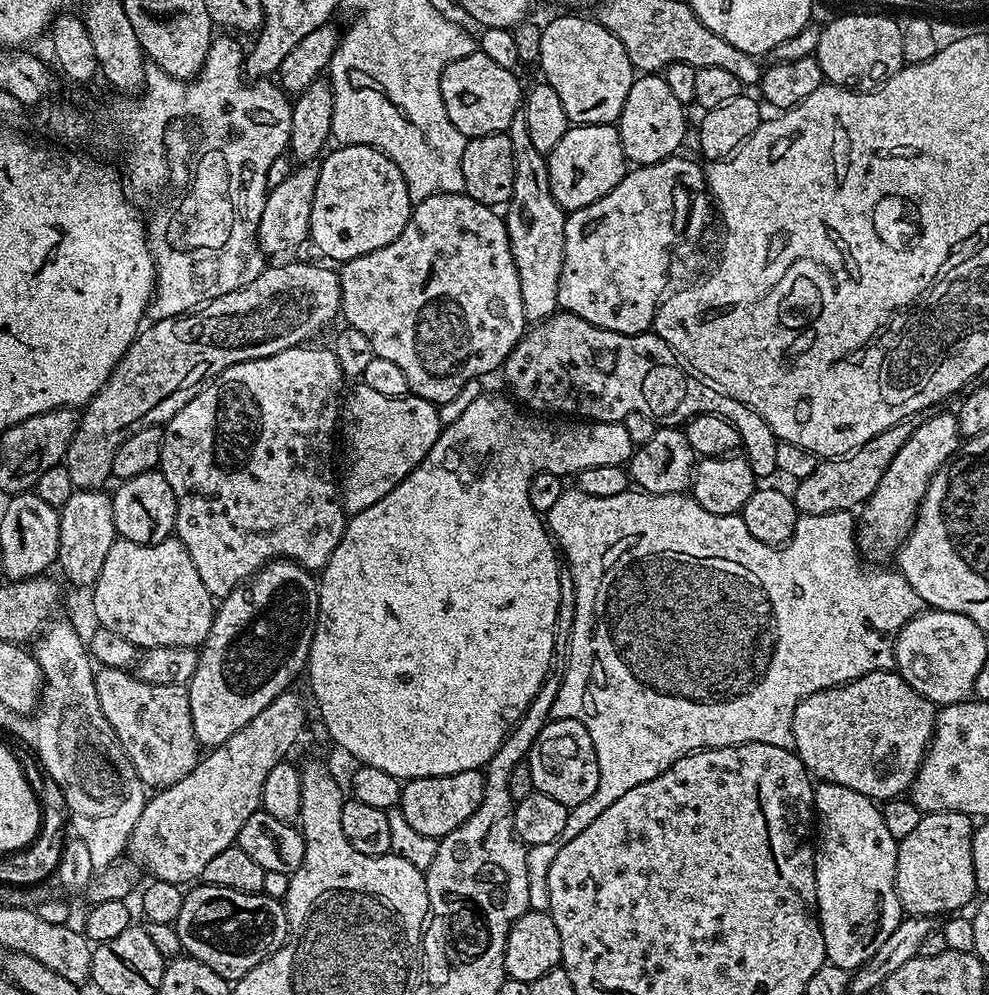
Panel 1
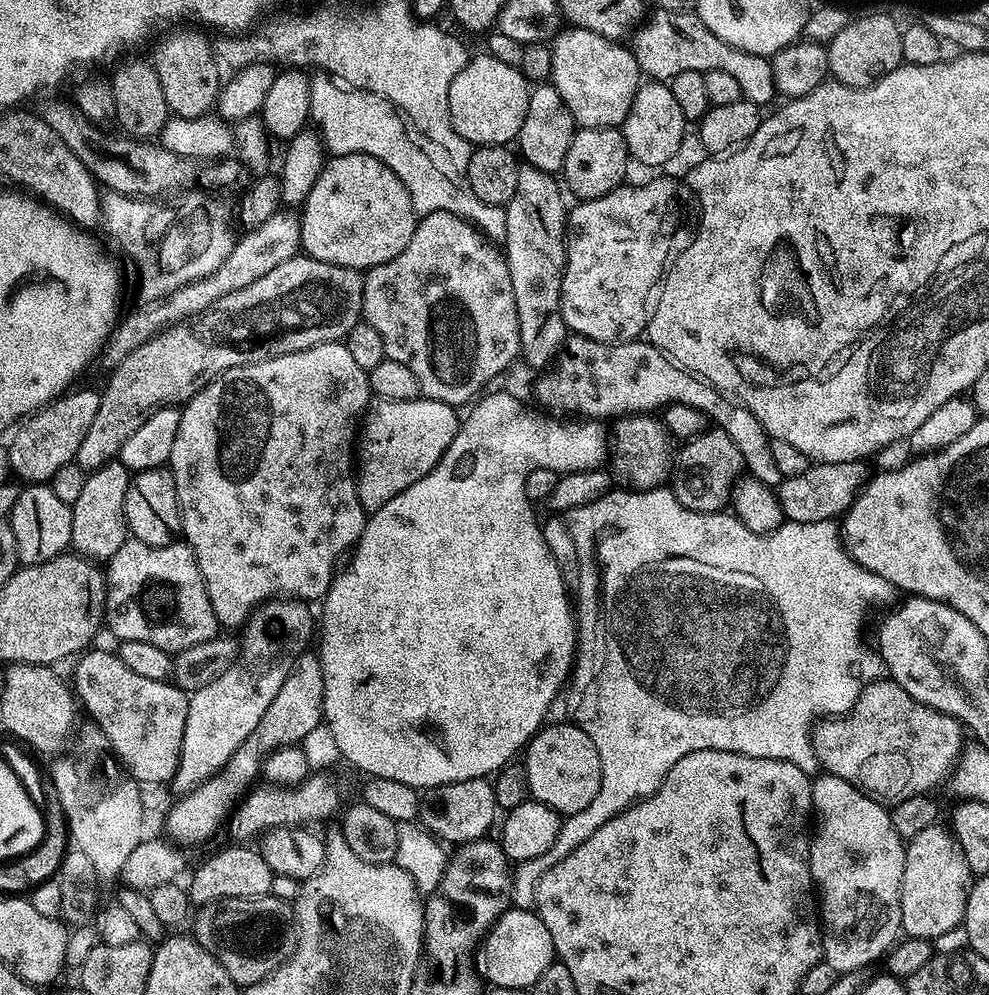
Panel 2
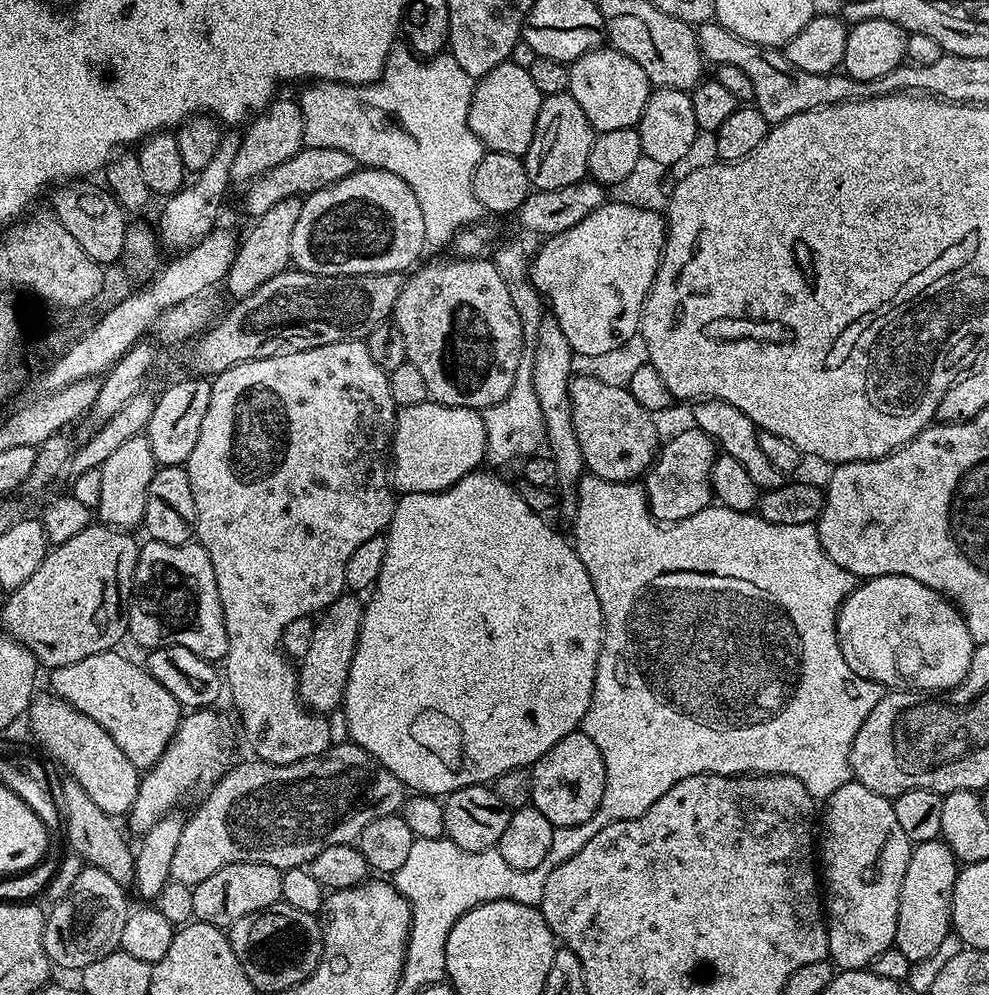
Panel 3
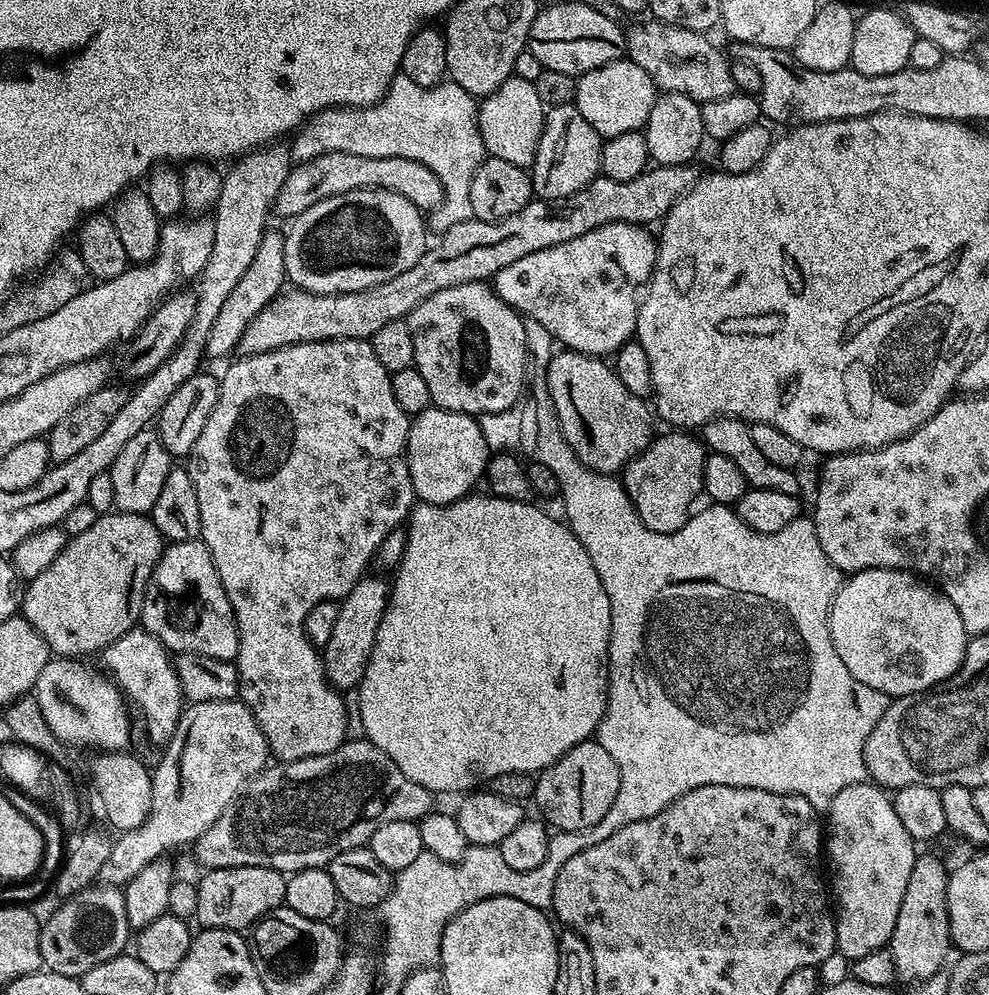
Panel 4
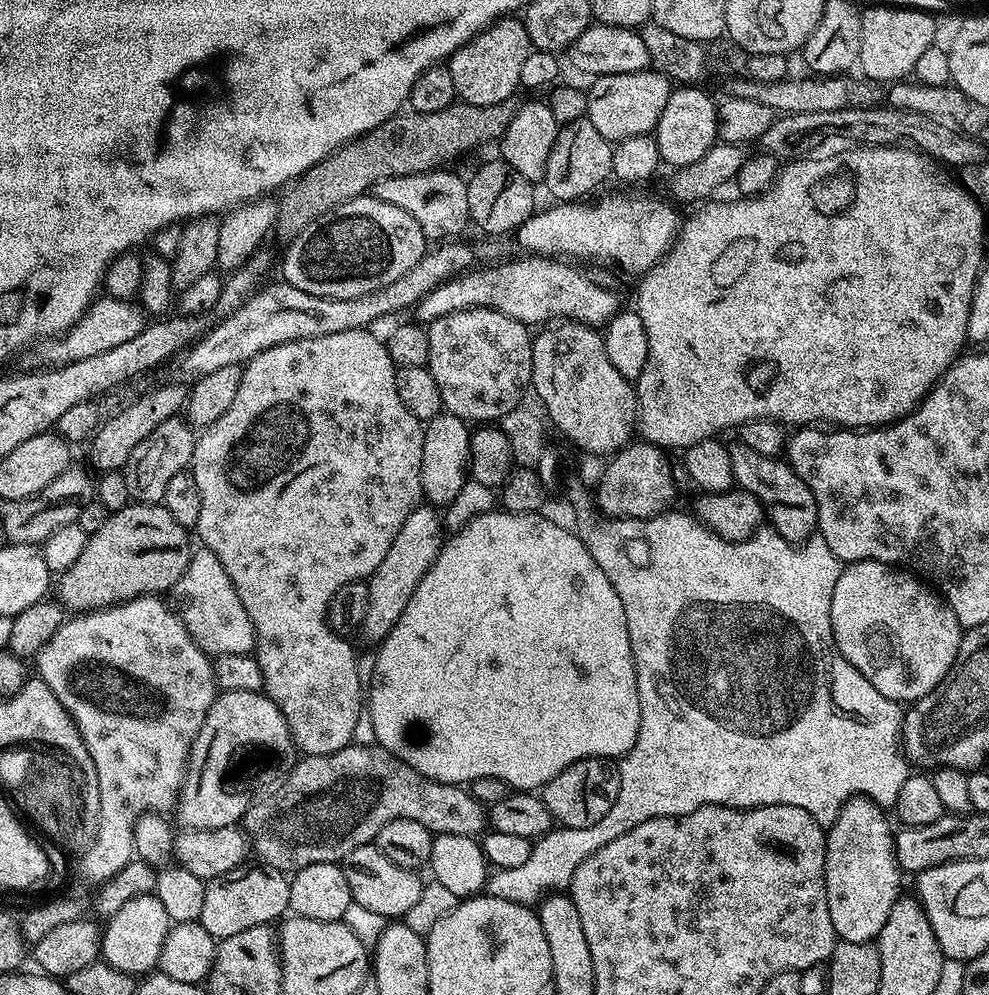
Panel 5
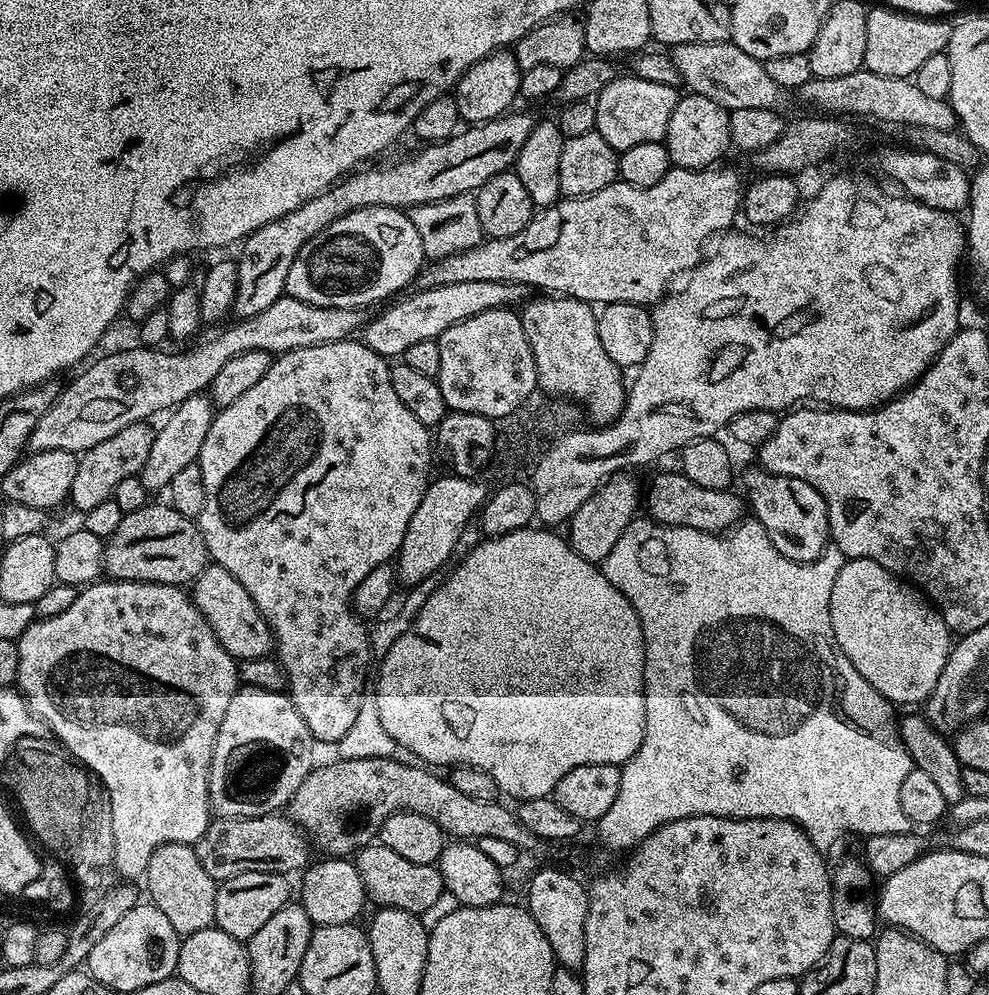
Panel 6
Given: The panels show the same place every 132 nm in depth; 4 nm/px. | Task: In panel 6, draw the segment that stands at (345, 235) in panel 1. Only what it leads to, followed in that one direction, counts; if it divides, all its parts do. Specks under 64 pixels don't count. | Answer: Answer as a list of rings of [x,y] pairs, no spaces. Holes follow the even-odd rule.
[[[363,208],[338,218],[298,250],[284,290],[318,308],[367,309],[368,304],[403,293],[425,264],[422,238],[414,230],[411,215],[399,208]]]

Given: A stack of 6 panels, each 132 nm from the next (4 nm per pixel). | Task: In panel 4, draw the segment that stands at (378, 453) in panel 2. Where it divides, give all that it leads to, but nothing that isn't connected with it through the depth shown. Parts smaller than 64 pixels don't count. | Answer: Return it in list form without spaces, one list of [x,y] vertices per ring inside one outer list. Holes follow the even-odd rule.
[[[433,406],[411,417],[408,425],[408,465],[417,501],[452,504],[455,500],[464,499],[479,480],[481,483],[489,455],[488,443],[475,416]]]

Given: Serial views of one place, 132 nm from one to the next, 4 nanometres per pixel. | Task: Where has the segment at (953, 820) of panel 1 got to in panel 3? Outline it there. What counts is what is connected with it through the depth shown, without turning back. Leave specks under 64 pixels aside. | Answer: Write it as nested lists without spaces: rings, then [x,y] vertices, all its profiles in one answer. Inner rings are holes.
[[[943,839],[915,845],[910,854],[910,866],[906,866],[906,878],[902,878],[902,894],[898,898],[898,926],[896,927],[895,947],[906,954],[910,961],[928,958],[941,945],[942,940],[953,931],[952,891],[956,885],[958,861]]]

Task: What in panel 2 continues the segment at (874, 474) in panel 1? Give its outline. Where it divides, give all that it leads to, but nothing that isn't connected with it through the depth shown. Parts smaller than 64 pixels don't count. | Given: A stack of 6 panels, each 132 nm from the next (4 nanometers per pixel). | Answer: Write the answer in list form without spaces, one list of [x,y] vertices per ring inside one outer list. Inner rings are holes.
[[[863,460],[834,462],[833,464],[813,463],[802,474],[783,477],[778,485],[778,495],[785,521],[822,522],[843,517],[860,489],[870,479],[868,466]]]

